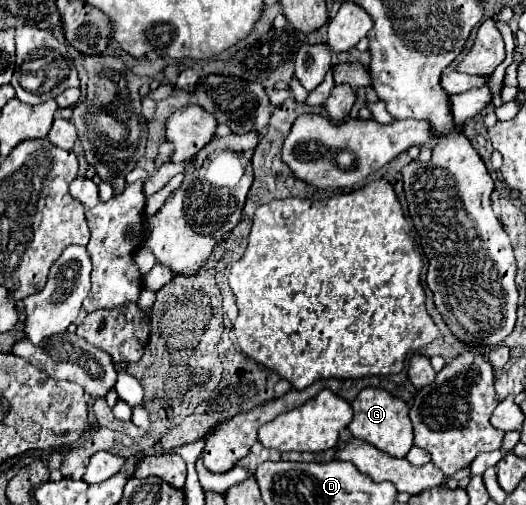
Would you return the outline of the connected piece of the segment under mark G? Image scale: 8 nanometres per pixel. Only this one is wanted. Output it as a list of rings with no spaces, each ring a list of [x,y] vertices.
[[[365,388],[351,402],[351,406],[355,412],[353,422],[349,424],[353,438],[369,442],[375,448],[379,448],[379,450],[383,450],[395,458],[407,456],[407,452],[413,446],[413,426],[409,420],[409,406],[403,400],[391,396],[389,392],[385,392],[381,388]]]

